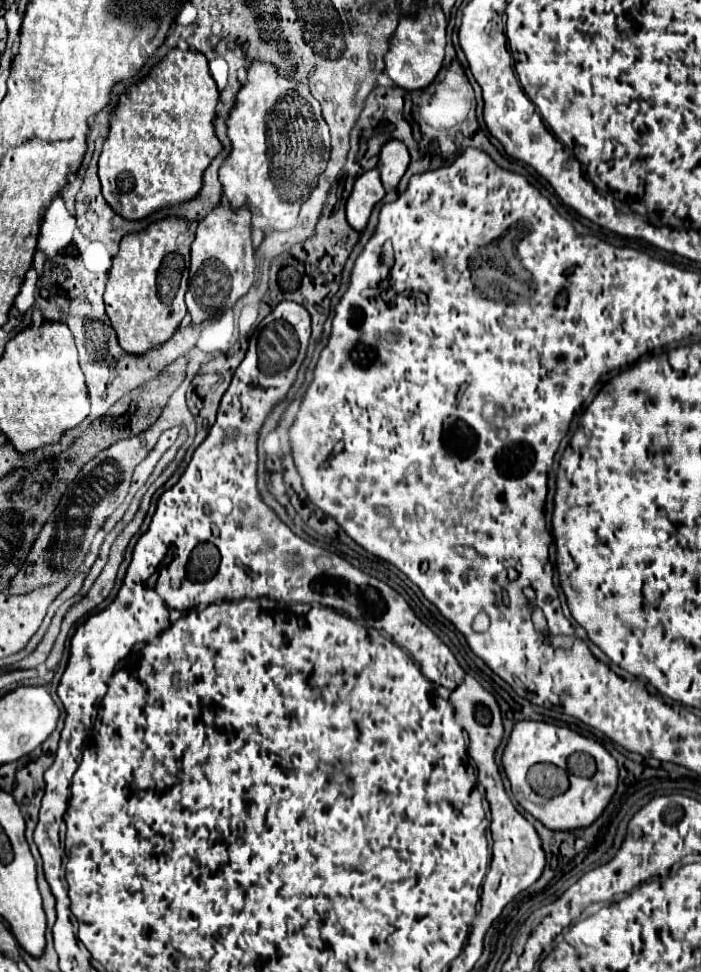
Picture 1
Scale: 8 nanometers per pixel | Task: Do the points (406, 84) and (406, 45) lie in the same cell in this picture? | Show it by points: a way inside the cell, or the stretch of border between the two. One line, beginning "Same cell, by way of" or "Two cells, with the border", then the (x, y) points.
Same cell, by way of (396, 74)

